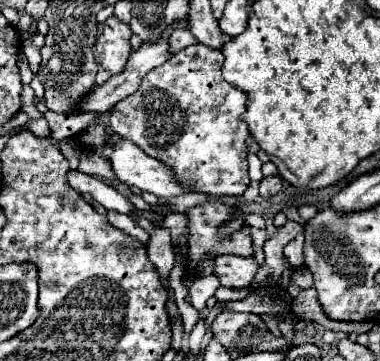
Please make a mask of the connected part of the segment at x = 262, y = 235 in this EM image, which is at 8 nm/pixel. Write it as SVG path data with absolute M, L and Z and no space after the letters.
M245 224L250 230L251 230L251 236L253 240L253 247L254 251L254 257L258 257L258 263L262 265L262 261L264 261L264 253L263 253L263 245L266 241L266 231L264 229L259 229L252 227L248 224Z

